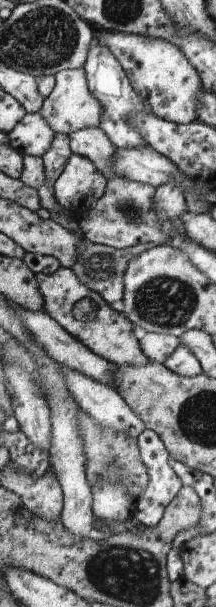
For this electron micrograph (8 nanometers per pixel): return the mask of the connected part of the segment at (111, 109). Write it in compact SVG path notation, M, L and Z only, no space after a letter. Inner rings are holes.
M95 41L91 55L88 57L88 63L83 68L89 93L100 103L102 109L99 127L104 130L112 144L116 148L127 149L147 146L139 130L128 124L128 115L141 112L151 113L150 107L145 105L135 93L123 67L113 57L113 54L104 45Z

